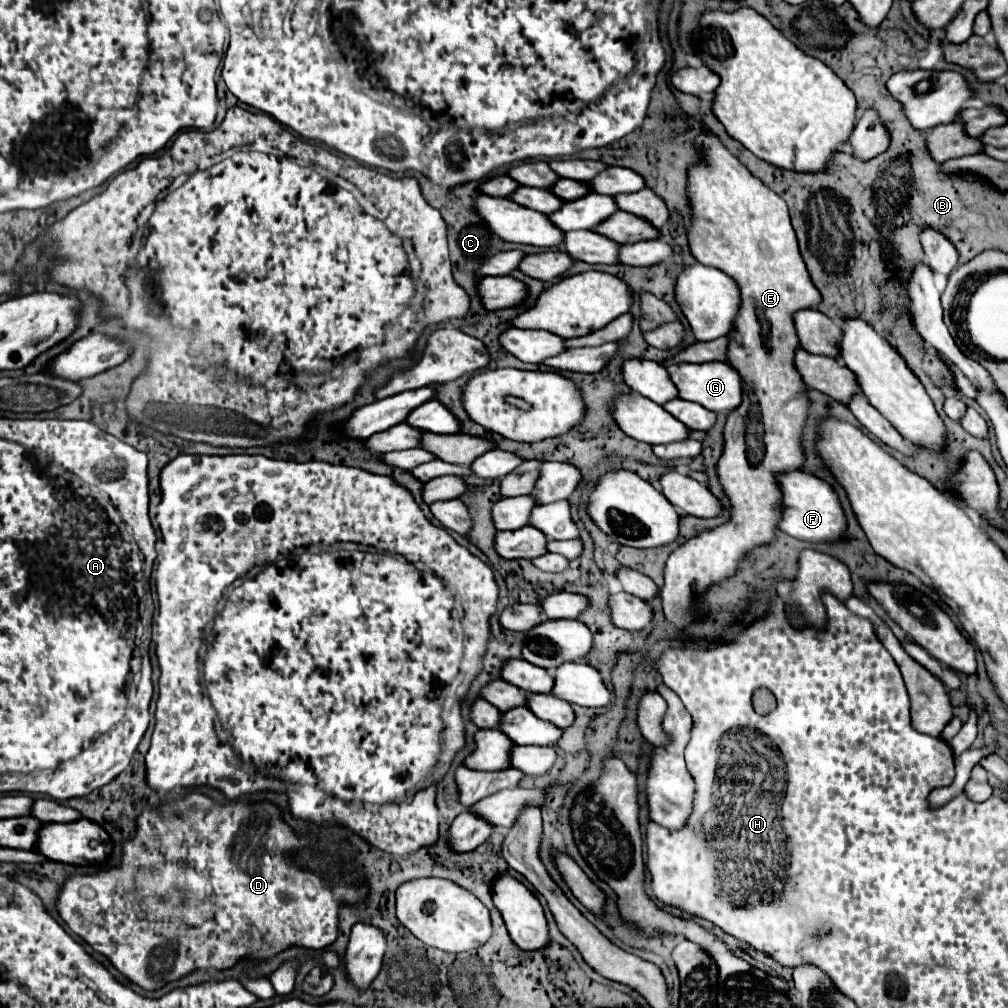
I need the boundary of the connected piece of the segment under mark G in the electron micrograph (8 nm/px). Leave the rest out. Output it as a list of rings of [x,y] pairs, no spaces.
[[[706,362],[706,364],[682,364],[678,372],[672,374],[672,382],[678,386],[680,398],[696,402],[712,412],[732,412],[742,402],[742,376],[730,368],[726,362]]]

